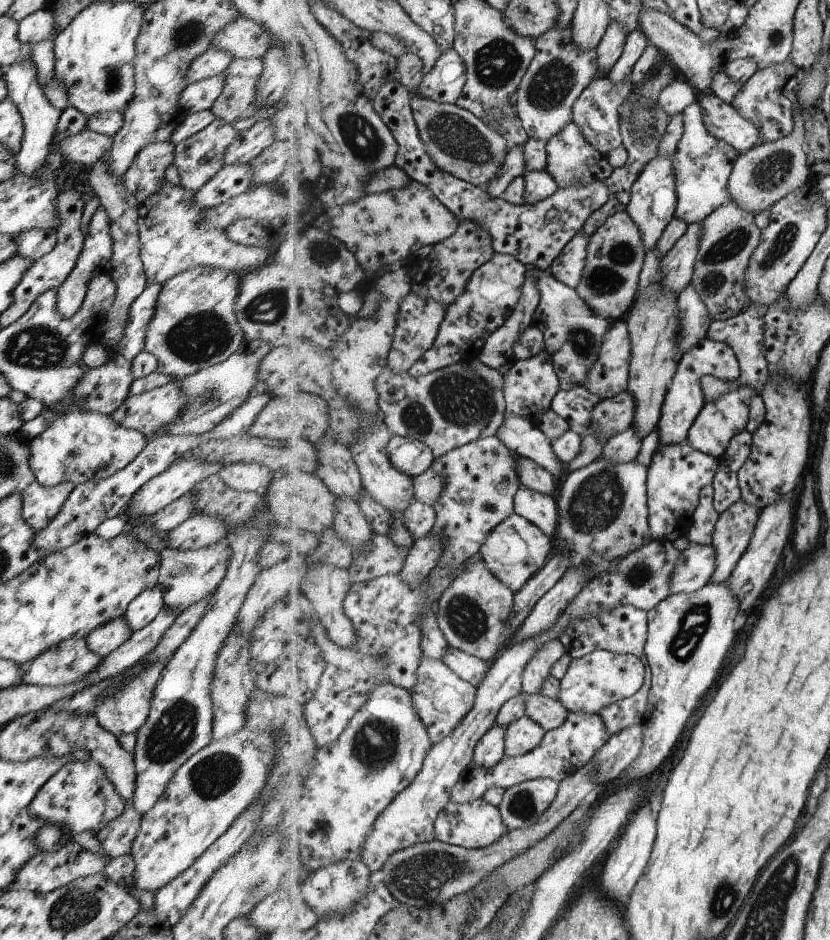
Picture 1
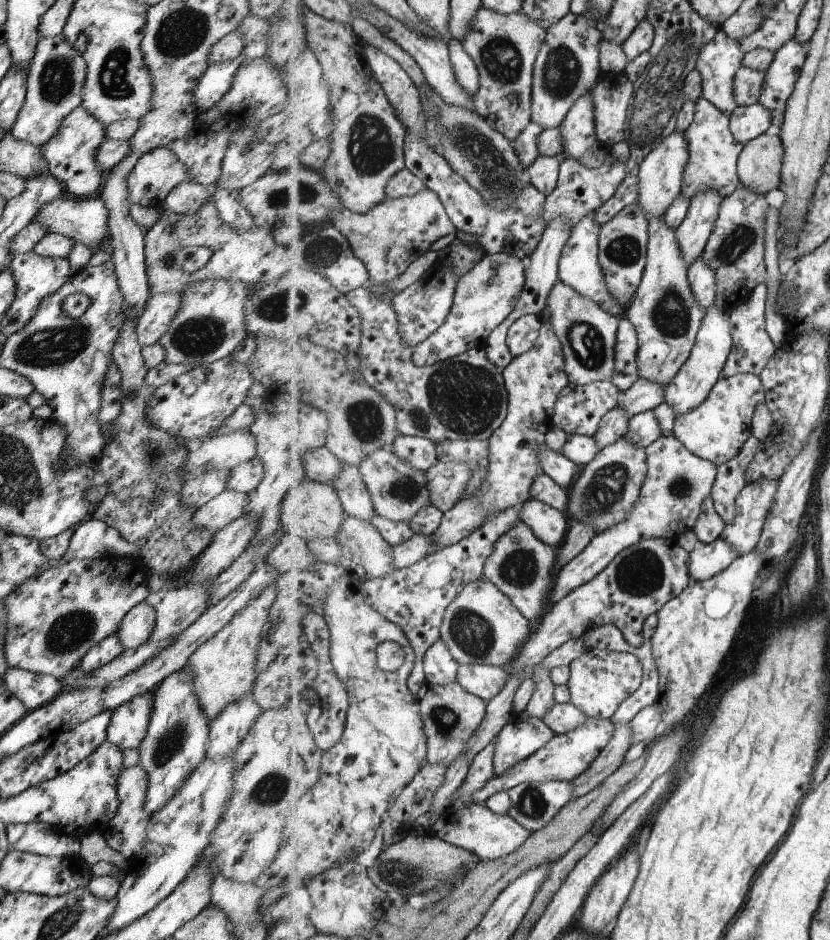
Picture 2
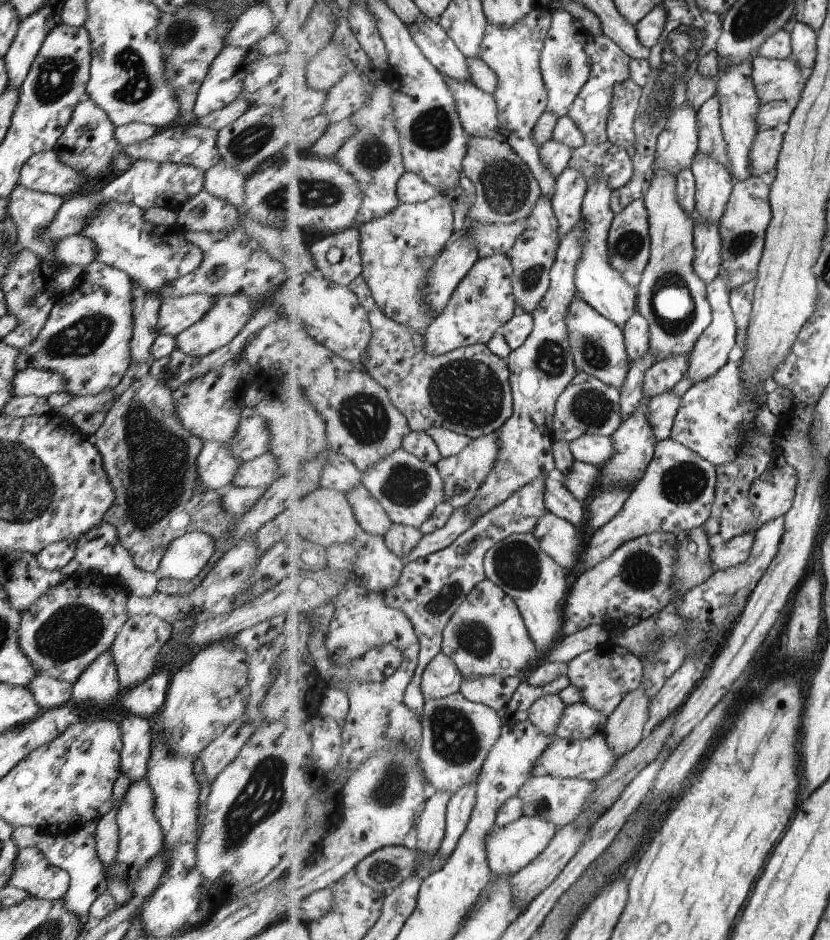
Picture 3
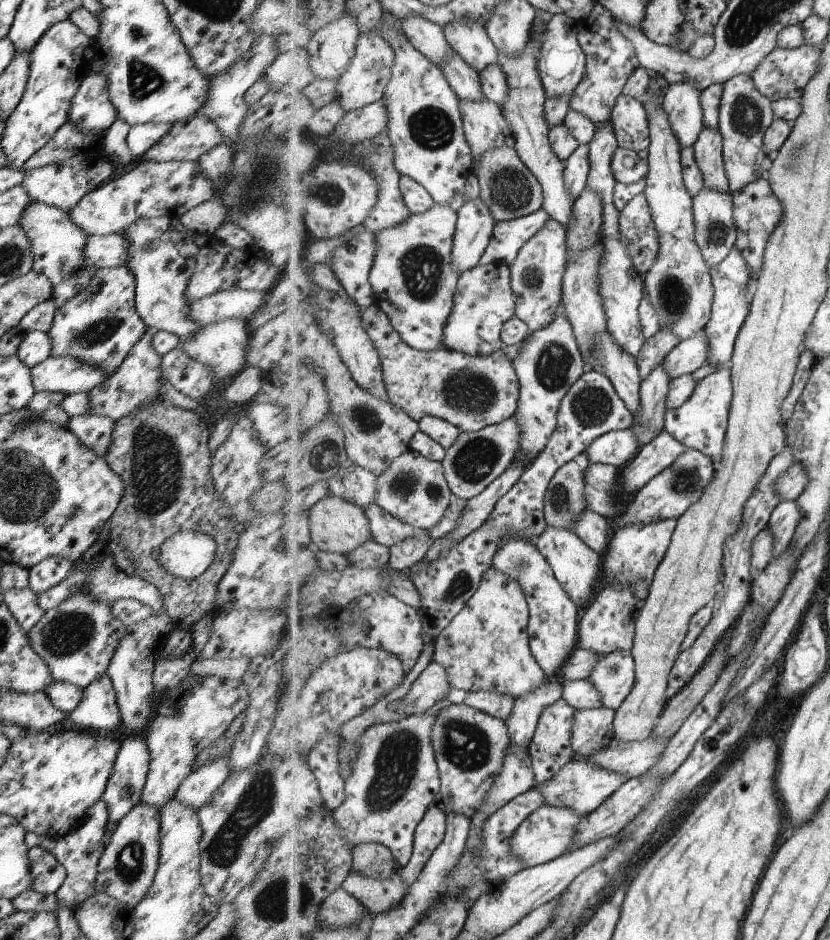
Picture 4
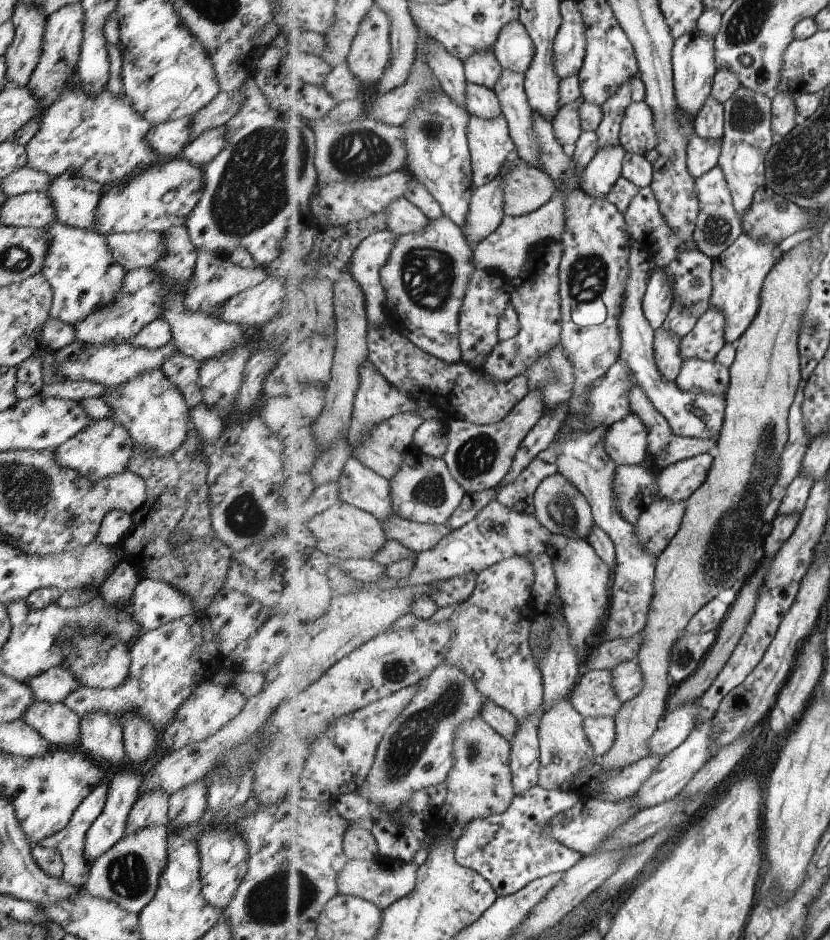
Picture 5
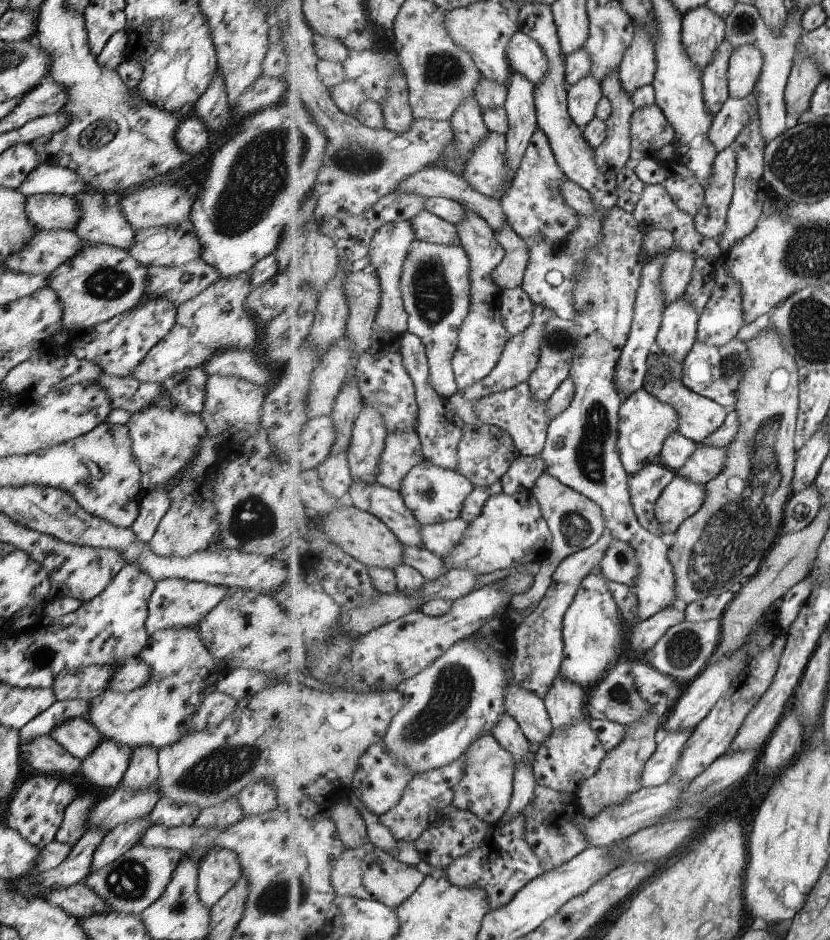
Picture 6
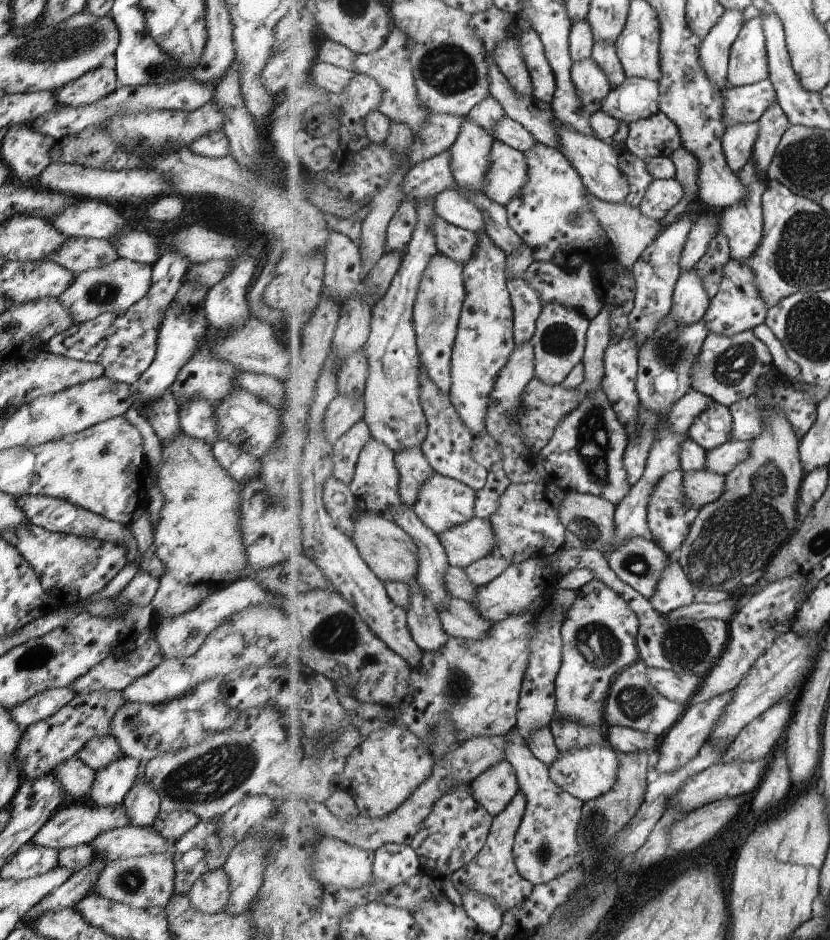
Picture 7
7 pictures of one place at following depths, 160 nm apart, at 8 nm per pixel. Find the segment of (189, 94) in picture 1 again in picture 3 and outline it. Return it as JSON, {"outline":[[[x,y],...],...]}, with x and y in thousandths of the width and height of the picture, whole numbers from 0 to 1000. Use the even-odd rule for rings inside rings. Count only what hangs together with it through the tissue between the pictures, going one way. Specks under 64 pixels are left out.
{"outline":[[[271,48],[252,68],[233,111],[235,128],[271,114],[290,98],[290,87],[302,67],[312,59],[308,49],[284,51]]]}

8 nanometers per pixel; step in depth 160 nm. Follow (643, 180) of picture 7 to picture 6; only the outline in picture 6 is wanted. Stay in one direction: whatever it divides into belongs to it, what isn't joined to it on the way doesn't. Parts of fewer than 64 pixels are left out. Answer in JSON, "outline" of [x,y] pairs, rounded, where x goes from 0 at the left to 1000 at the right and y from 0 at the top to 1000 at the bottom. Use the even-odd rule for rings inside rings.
{"outline":[[[765,172],[753,176],[753,179],[743,185],[746,195],[743,220],[749,221],[753,226],[763,228],[769,215],[773,212],[773,206],[780,197],[767,187],[765,183]]]}

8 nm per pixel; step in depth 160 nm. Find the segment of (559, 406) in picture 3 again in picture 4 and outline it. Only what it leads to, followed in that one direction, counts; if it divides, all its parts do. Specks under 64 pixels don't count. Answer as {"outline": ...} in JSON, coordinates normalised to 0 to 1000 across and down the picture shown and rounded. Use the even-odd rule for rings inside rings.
{"outline":[[[707,394],[690,409],[678,426],[670,461],[629,505],[623,516],[604,530],[592,550],[565,571],[549,579],[523,598],[512,595],[492,609],[507,636],[504,653],[511,666],[511,683],[524,687],[530,674],[564,645],[564,639],[578,628],[584,611],[593,604],[596,588],[611,574],[614,565],[630,571],[648,572],[660,560],[657,550],[657,530],[661,517],[676,497],[692,488],[700,488],[714,469],[743,457],[757,457],[764,451],[764,443],[748,426],[731,398]]]}

